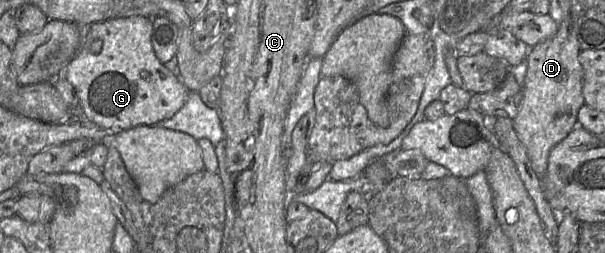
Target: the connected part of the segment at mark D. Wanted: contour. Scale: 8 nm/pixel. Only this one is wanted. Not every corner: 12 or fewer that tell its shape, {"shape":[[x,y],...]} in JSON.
{"shape":[[569,16],[532,47],[512,121],[539,179],[578,125],[583,68]]}

